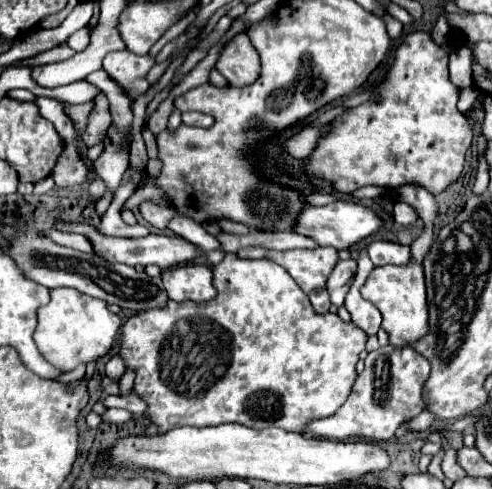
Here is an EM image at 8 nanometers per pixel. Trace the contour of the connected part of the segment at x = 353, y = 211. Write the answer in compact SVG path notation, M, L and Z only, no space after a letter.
M337 201L323 207L307 207L301 213L301 219L297 221L295 231L311 237L319 245L331 245L337 251L341 251L341 249L355 247L357 243L367 239L371 233L377 233L381 227L383 227L383 219L369 207L353 203L353 201Z

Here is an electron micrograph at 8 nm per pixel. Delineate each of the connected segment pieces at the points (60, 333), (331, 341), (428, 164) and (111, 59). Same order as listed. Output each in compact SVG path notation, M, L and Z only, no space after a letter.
M51 289L51 301L39 309L37 315L39 325L33 339L41 355L63 371L71 371L79 363L89 363L103 357L113 347L121 327L119 315L111 313L107 303L75 289Z
M227 253L223 261L215 267L213 287L217 289L217 295L207 303L195 303L195 301L173 301L165 307L147 309L143 313L137 313L129 317L129 321L123 325L121 333L121 351L119 355L125 359L127 367L135 369L135 393L149 405L145 417L151 423L157 423L161 427L161 433L181 427L181 425L193 425L193 427L209 427L209 425L221 425L221 423L239 423L251 429L267 429L267 427L281 427L285 431L301 431L311 419L329 417L333 415L349 397L351 387L357 379L355 365L359 361L359 353L365 349L367 333L361 331L355 323L345 323L335 313L319 315L313 311L307 295L297 287L293 277L277 263L269 259L241 259L235 253Z
M423 31L405 35L397 45L395 63L383 83L383 89L379 89L381 101L369 101L353 107L349 113L333 121L335 129L331 135L321 139L317 149L309 155L309 175L331 181L339 193L353 193L367 185L399 187L403 183L419 183L429 193L441 193L457 181L465 163L465 153L471 147L473 133L467 127L465 115L457 109L459 89L449 81L447 63L447 51L435 45L431 35L425 35Z
M127 49L121 51L111 51L105 55L103 59L103 69L117 79L119 83L123 83L125 87L135 89L139 85L139 81L145 77L145 73L153 67L155 57L151 55L133 55Z

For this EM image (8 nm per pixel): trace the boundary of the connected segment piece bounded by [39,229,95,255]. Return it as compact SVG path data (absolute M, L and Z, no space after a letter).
M51 229L51 231L45 231L45 233L39 233L47 239L51 239L53 243L61 245L61 247L71 247L71 249L77 249L77 251L83 251L83 253L95 253L93 247L91 247L91 241L83 235L77 235L77 233L63 233L63 231L57 231L57 229Z

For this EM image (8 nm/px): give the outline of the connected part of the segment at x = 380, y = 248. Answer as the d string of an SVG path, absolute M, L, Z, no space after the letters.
M387 241L371 243L367 253L369 253L369 259L373 261L373 265L377 265L377 267L383 267L383 265L407 265L413 259L407 245L387 243Z

